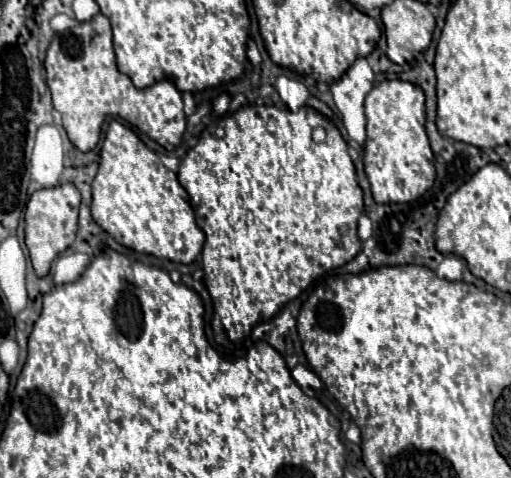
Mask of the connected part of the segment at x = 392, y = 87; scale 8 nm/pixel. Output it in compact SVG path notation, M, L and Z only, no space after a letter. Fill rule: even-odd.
M393 79L377 83L365 99L367 139L365 173L377 203L409 203L419 199L435 181L433 151L425 133L425 95L419 85Z

